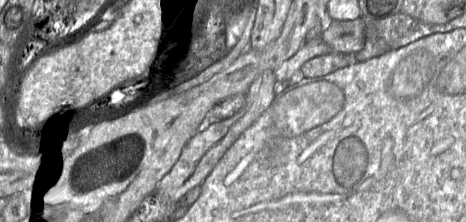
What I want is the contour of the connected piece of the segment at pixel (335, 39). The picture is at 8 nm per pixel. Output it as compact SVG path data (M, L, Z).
M332 20L323 32L323 40L333 53L355 55L365 45L365 20Z

